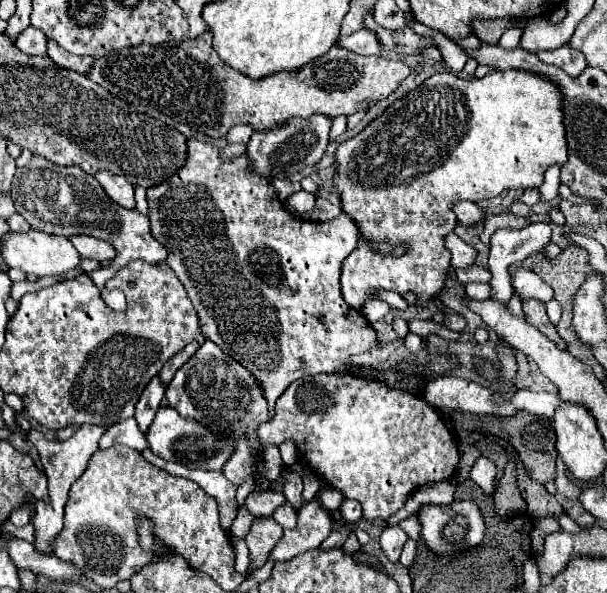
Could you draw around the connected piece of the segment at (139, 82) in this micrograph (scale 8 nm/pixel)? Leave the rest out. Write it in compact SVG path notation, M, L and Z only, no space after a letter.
M204 32L196 40L184 40L176 46L142 44L114 50L98 58L87 77L138 108L156 108L220 140L236 124L248 124L262 132L278 128L290 118L310 118L312 114L336 118L340 114L346 116L368 110L394 94L406 76L410 76L410 66L402 60L360 56L332 46L322 58L316 58L294 74L278 72L264 80L252 80L222 62L212 48L212 34Z

